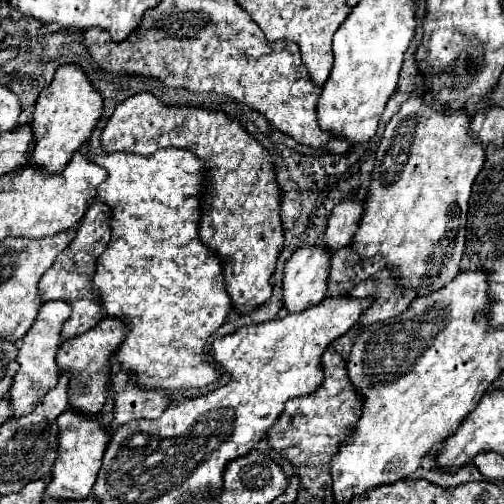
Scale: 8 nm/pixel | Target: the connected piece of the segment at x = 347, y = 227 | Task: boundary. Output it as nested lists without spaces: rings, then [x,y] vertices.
[[[343,201],[341,205],[333,209],[327,229],[325,229],[325,239],[323,239],[331,255],[337,249],[351,243],[351,237],[355,235],[361,213],[363,213],[361,201]]]

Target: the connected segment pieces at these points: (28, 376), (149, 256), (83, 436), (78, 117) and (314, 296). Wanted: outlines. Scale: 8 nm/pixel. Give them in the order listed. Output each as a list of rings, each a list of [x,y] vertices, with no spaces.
[[[65,301],[43,303],[41,309],[39,309],[39,315],[35,319],[35,323],[31,325],[31,329],[21,339],[21,343],[19,343],[19,355],[17,355],[17,363],[21,365],[21,369],[13,375],[13,385],[11,385],[9,397],[7,397],[9,407],[11,407],[15,419],[31,413],[43,401],[43,397],[47,395],[47,391],[57,385],[59,369],[55,369],[55,353],[61,347],[59,329],[63,327],[63,321],[69,315],[71,315],[71,309],[67,309]]]
[[[161,149],[161,151],[157,151],[155,155],[149,155],[149,157],[133,155],[133,153],[107,153],[107,155],[89,155],[89,159],[93,163],[97,163],[99,167],[107,169],[107,173],[109,173],[107,181],[97,187],[97,199],[101,199],[107,207],[111,207],[109,225],[111,225],[111,235],[113,235],[111,241],[107,243],[105,253],[97,261],[97,271],[93,275],[93,279],[91,279],[91,287],[97,293],[99,305],[105,307],[105,315],[107,317],[117,317],[117,319],[121,319],[129,327],[123,343],[117,347],[117,351],[109,359],[111,365],[117,363],[123,369],[127,369],[133,375],[135,385],[141,387],[141,389],[165,389],[165,391],[173,391],[173,389],[191,389],[191,387],[193,389],[201,389],[201,387],[211,385],[219,377],[219,373],[217,373],[217,369],[209,361],[205,361],[203,347],[205,347],[209,335],[213,335],[223,325],[223,321],[227,319],[227,315],[231,311],[231,299],[229,299],[229,295],[225,291],[225,281],[223,281],[219,259],[197,237],[197,227],[199,227],[199,197],[201,197],[201,191],[203,191],[203,185],[205,185],[205,179],[203,179],[203,161],[199,161],[191,151],[185,151],[185,149]]]
[[[65,411],[57,419],[57,425],[59,425],[57,459],[55,459],[55,465],[51,471],[51,481],[45,487],[45,495],[51,499],[63,499],[63,501],[87,499],[91,489],[93,489],[93,483],[95,483],[95,477],[99,471],[109,435],[97,423],[97,419],[79,417],[77,413],[71,413],[71,411]]]
[[[77,65],[59,67],[55,79],[39,93],[33,119],[29,121],[35,139],[35,147],[31,151],[31,165],[49,175],[61,173],[69,163],[71,155],[89,139],[95,121],[101,117],[101,111],[101,97],[91,87],[83,69],[79,69]]]
[[[323,243],[297,249],[283,269],[283,307],[301,313],[325,299],[329,253]]]

